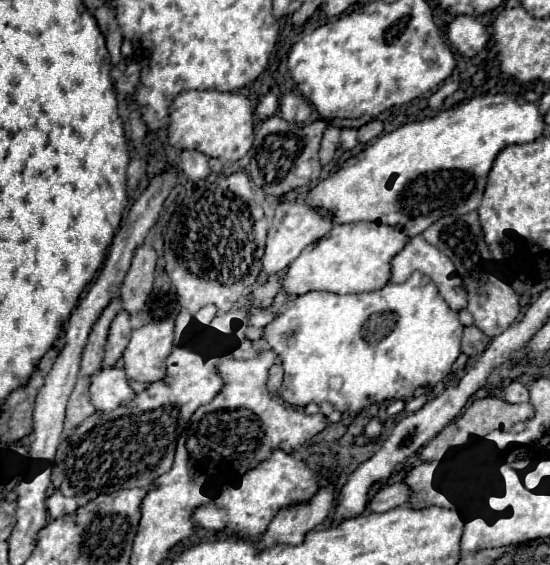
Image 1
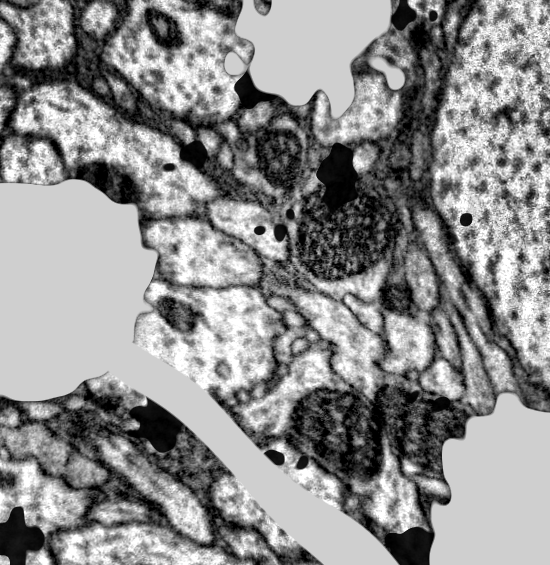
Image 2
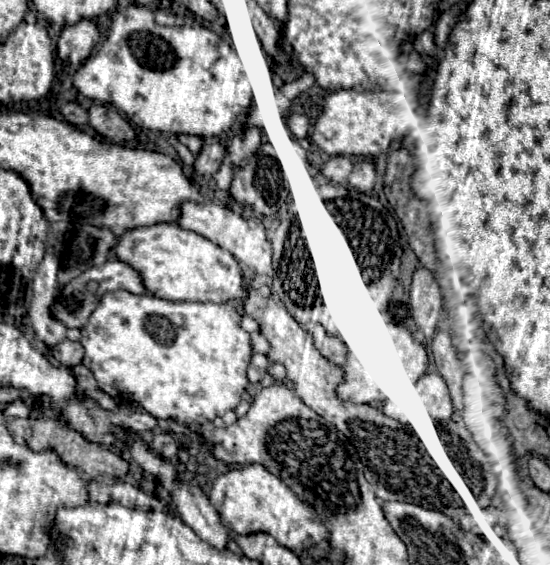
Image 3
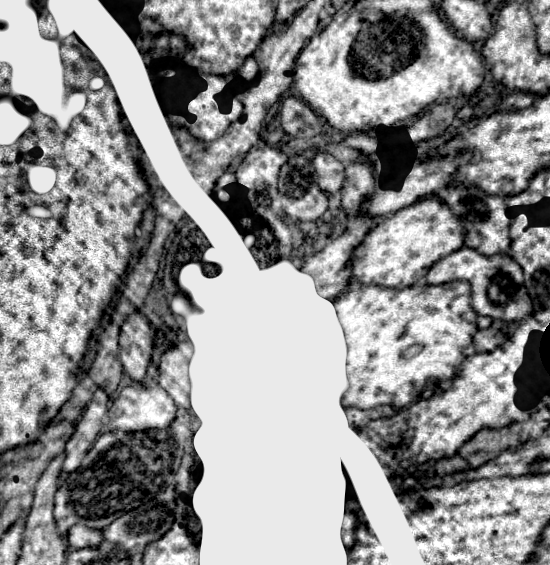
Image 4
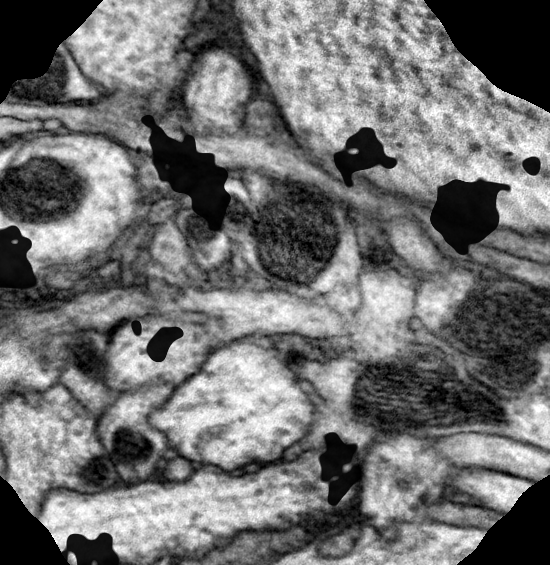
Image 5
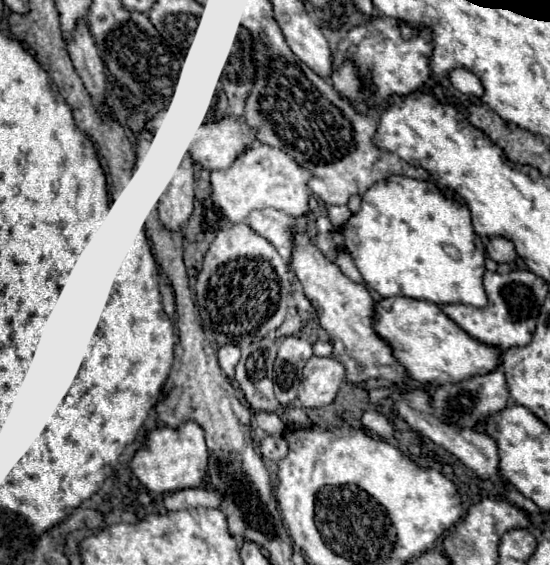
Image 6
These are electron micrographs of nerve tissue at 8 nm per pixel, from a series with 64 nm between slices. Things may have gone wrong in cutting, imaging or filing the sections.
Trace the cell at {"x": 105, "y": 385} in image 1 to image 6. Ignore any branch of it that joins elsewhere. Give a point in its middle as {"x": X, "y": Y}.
{"x": 212, "y": 146}

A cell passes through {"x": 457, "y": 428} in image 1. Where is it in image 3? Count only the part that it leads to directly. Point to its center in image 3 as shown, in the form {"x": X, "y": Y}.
{"x": 96, "y": 460}

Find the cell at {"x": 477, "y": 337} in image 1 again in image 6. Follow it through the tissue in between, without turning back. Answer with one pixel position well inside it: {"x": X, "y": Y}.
{"x": 501, "y": 250}

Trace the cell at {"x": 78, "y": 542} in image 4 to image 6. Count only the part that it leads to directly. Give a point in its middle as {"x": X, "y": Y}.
{"x": 137, "y": 0}

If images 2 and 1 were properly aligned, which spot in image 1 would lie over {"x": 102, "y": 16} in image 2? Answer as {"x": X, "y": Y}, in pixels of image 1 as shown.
{"x": 460, "y": 29}

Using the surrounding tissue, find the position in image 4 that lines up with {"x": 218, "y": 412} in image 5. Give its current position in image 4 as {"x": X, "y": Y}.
{"x": 413, "y": 331}

